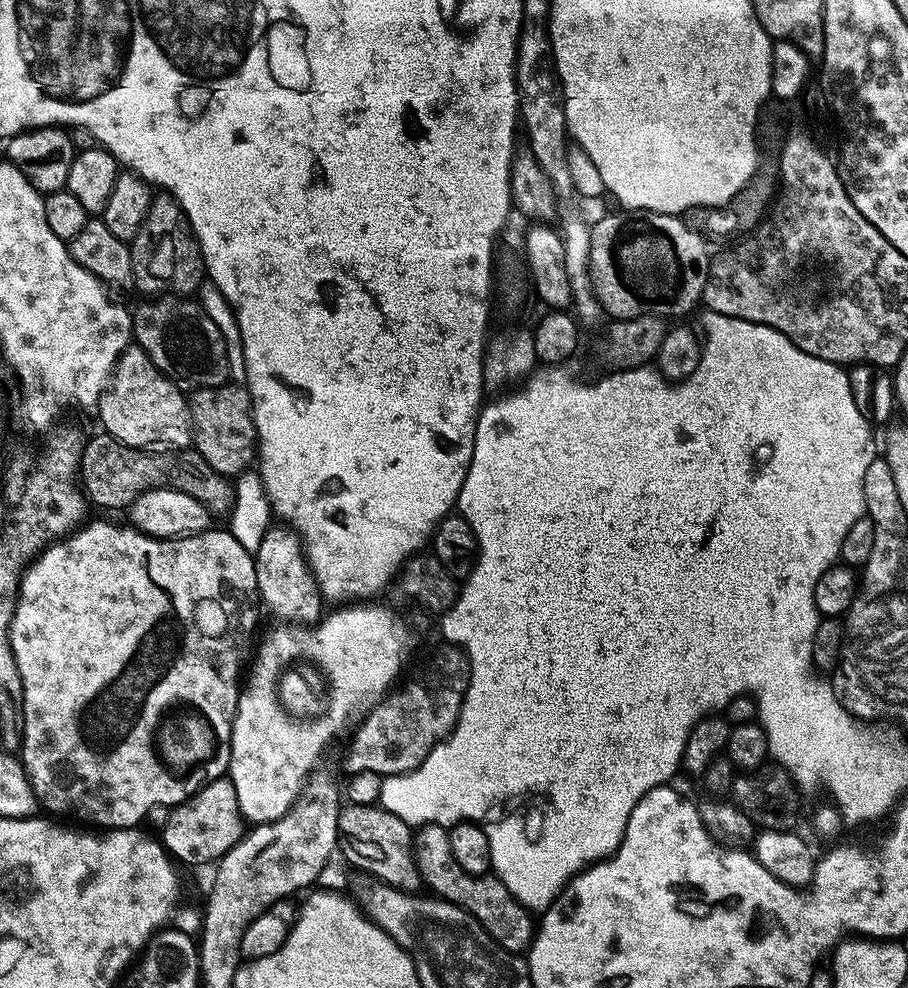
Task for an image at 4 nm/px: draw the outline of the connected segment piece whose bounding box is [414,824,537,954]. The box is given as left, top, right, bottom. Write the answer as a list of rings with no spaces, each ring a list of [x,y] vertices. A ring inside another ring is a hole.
[[[425,824],[423,827],[419,829],[415,833],[414,836],[414,846],[417,850],[417,863],[420,866],[420,876],[423,880],[423,883],[425,885],[429,884],[430,887],[433,888],[435,895],[439,897],[439,899],[442,900],[448,900],[451,904],[457,904],[459,908],[463,908],[465,912],[468,913],[469,916],[473,916],[477,922],[477,924],[480,925],[481,928],[484,929],[485,932],[488,934],[488,939],[491,941],[493,945],[497,949],[503,950],[505,953],[508,954],[516,954],[512,952],[520,952],[520,954],[527,953],[528,949],[532,947],[532,937],[536,935],[537,925],[534,923],[534,916],[529,909],[525,908],[522,901],[520,901],[519,898],[517,898],[515,892],[511,892],[511,890],[508,889],[507,884],[503,884],[495,875],[488,874],[483,876],[471,876],[470,874],[466,874],[466,870],[462,870],[462,866],[458,866],[458,862],[454,862],[454,854],[450,854],[450,838],[448,837],[448,828],[445,827],[443,824]]]

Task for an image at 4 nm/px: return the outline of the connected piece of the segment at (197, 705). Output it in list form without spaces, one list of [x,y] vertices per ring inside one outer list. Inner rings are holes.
[[[100,520],[97,524],[85,523],[77,527],[75,531],[67,537],[65,544],[62,542],[52,542],[47,545],[35,557],[36,561],[29,563],[23,569],[22,575],[18,580],[18,591],[14,596],[14,607],[12,610],[11,623],[8,626],[8,643],[12,647],[12,657],[16,663],[16,669],[20,675],[20,703],[22,705],[22,763],[24,765],[24,775],[28,778],[28,785],[31,786],[33,794],[41,805],[44,804],[52,812],[73,812],[76,816],[81,816],[85,820],[85,825],[101,824],[101,829],[115,830],[118,828],[136,828],[139,820],[147,812],[155,810],[159,804],[175,806],[189,796],[194,795],[198,789],[204,787],[209,780],[220,778],[227,773],[228,759],[230,758],[230,748],[232,747],[232,720],[236,716],[236,704],[240,700],[242,672],[240,667],[244,664],[244,655],[248,652],[248,643],[252,640],[252,631],[256,628],[256,604],[258,605],[258,582],[256,581],[256,561],[253,553],[246,551],[237,542],[228,530],[215,532],[209,530],[198,532],[194,536],[182,536],[179,538],[157,538],[155,536],[145,536],[143,532],[136,531],[131,526],[123,528],[120,524],[107,524]]]

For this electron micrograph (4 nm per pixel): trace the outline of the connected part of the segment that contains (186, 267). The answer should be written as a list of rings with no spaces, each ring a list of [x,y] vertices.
[[[160,194],[153,199],[148,207],[146,218],[138,230],[138,234],[130,241],[130,251],[132,253],[132,278],[135,291],[149,292],[149,297],[160,298],[163,292],[169,292],[172,298],[188,298],[188,296],[199,289],[205,279],[204,262],[200,255],[200,245],[197,244],[192,229],[188,226],[188,220],[184,217],[184,211],[179,204],[167,194]]]

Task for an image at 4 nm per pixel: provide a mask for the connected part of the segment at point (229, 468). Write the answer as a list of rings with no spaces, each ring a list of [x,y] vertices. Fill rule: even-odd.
[[[223,384],[221,388],[200,388],[191,393],[190,411],[195,428],[194,448],[213,472],[236,478],[253,467],[258,456],[256,423],[252,417],[252,398],[247,387]]]

